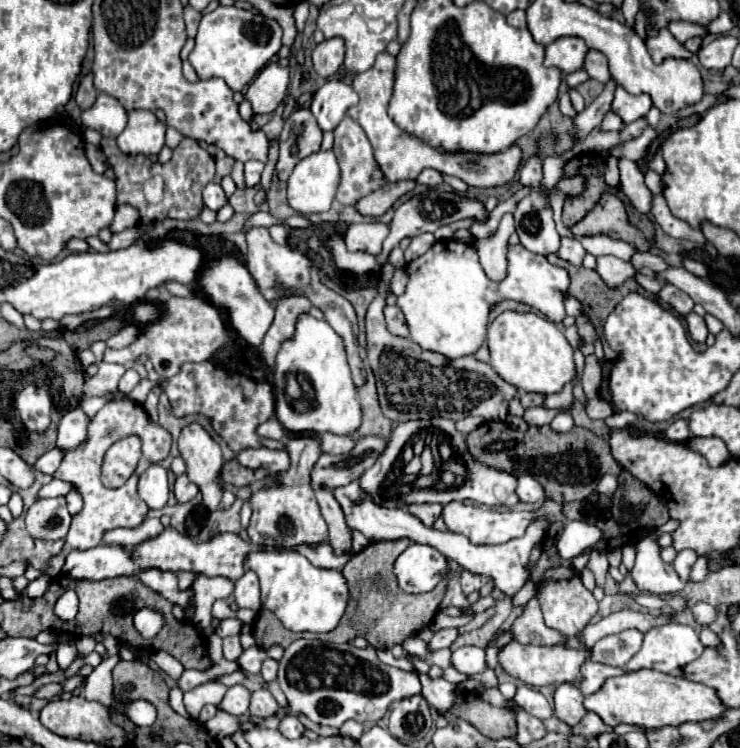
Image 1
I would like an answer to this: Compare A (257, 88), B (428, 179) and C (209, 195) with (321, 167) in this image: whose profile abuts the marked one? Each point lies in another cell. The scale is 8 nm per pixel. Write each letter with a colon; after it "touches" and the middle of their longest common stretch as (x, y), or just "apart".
A: apart
B: apart
C: apart

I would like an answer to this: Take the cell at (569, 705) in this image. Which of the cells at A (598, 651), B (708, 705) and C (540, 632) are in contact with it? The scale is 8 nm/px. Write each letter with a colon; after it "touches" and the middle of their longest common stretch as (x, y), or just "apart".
A: apart
B: touches (583, 704)
C: apart

